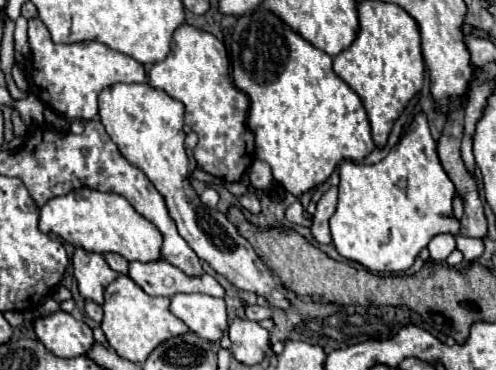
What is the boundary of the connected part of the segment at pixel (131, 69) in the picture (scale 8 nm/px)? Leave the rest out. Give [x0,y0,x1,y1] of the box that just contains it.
[27,19,147,121]

